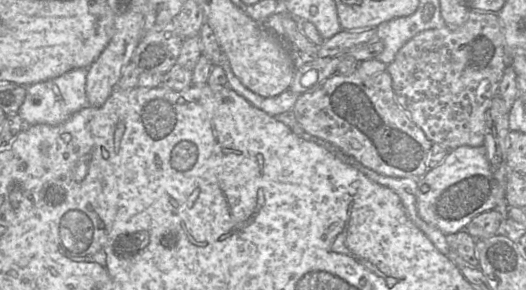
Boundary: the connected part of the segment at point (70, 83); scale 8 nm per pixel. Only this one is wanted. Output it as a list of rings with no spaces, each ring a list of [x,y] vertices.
[[[78,68],[56,78],[27,86],[25,100],[18,111],[25,126],[36,124],[59,125],[86,107],[86,77],[87,68]]]

